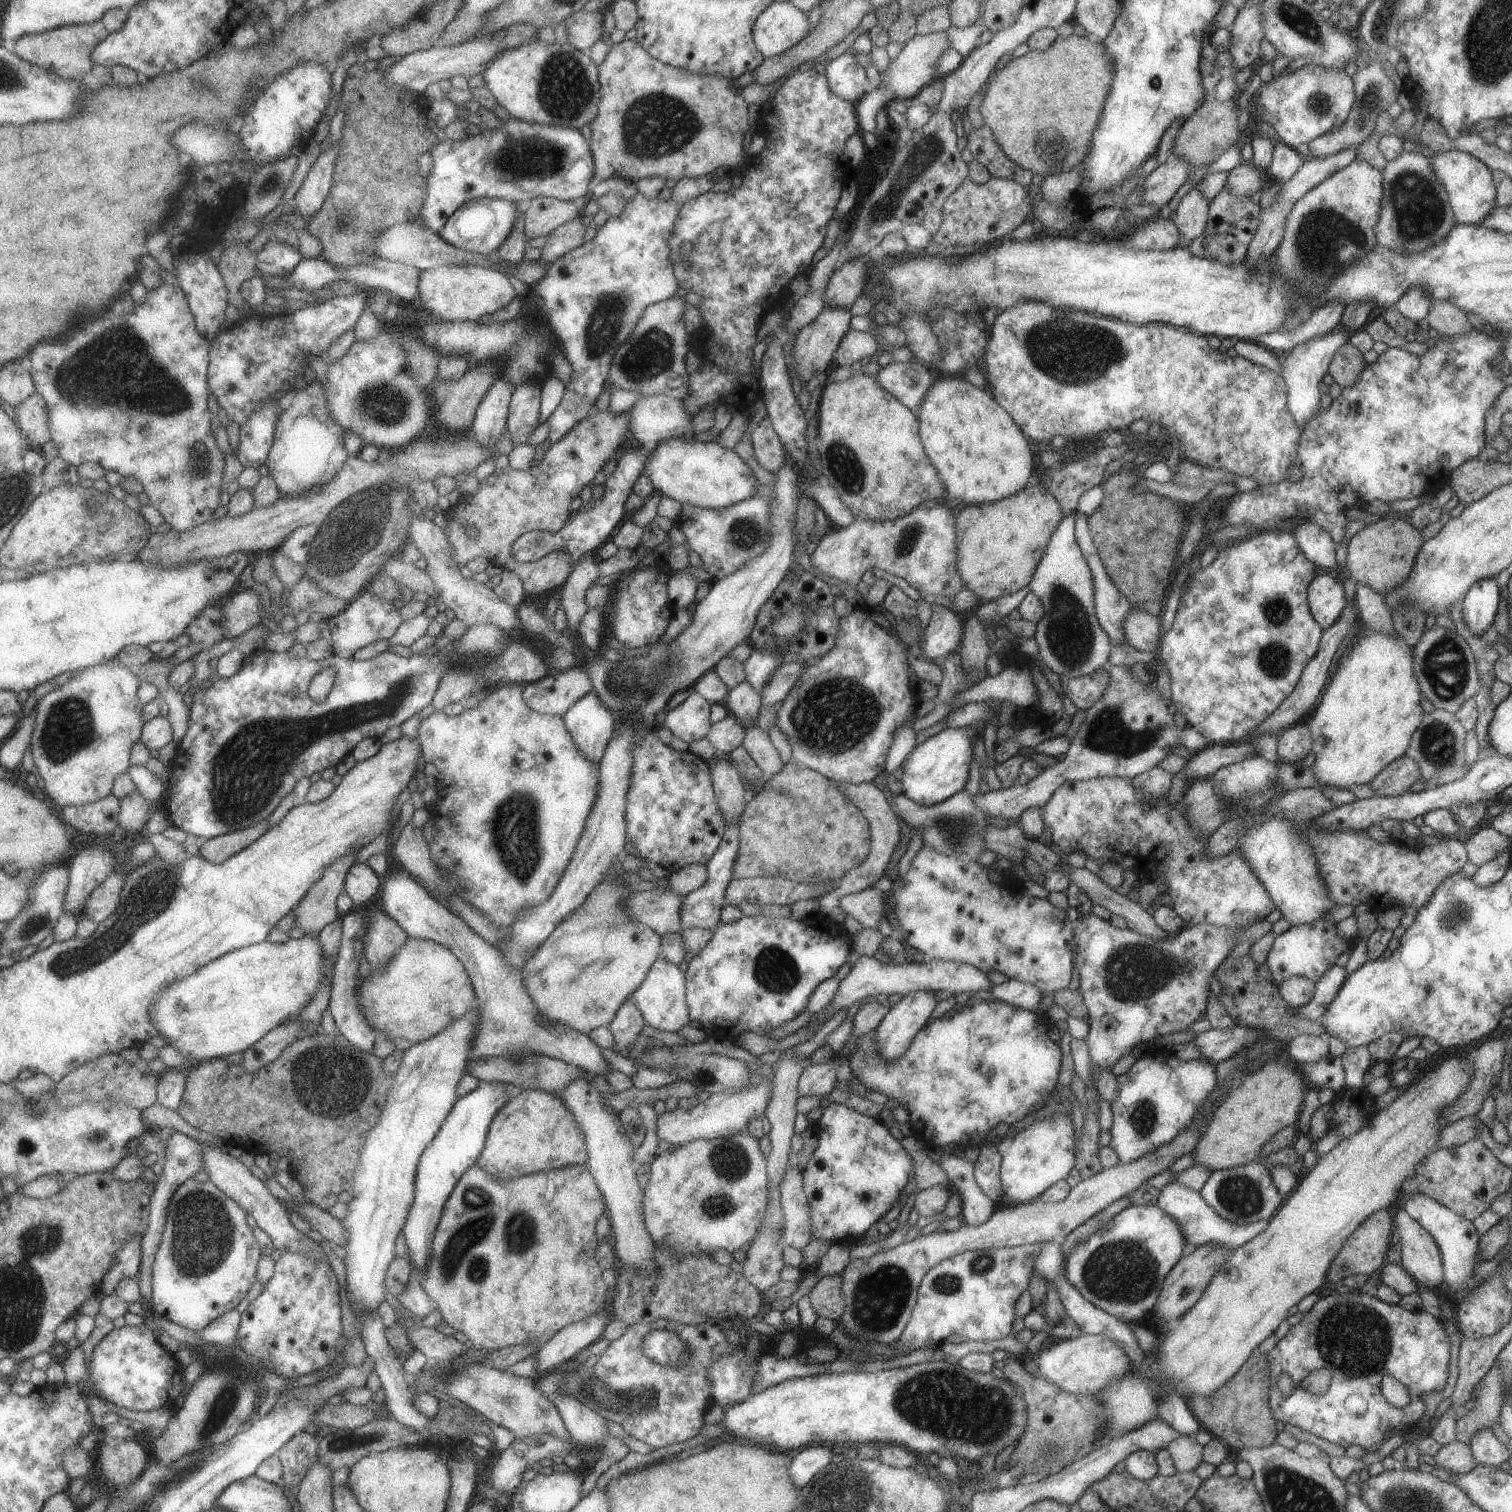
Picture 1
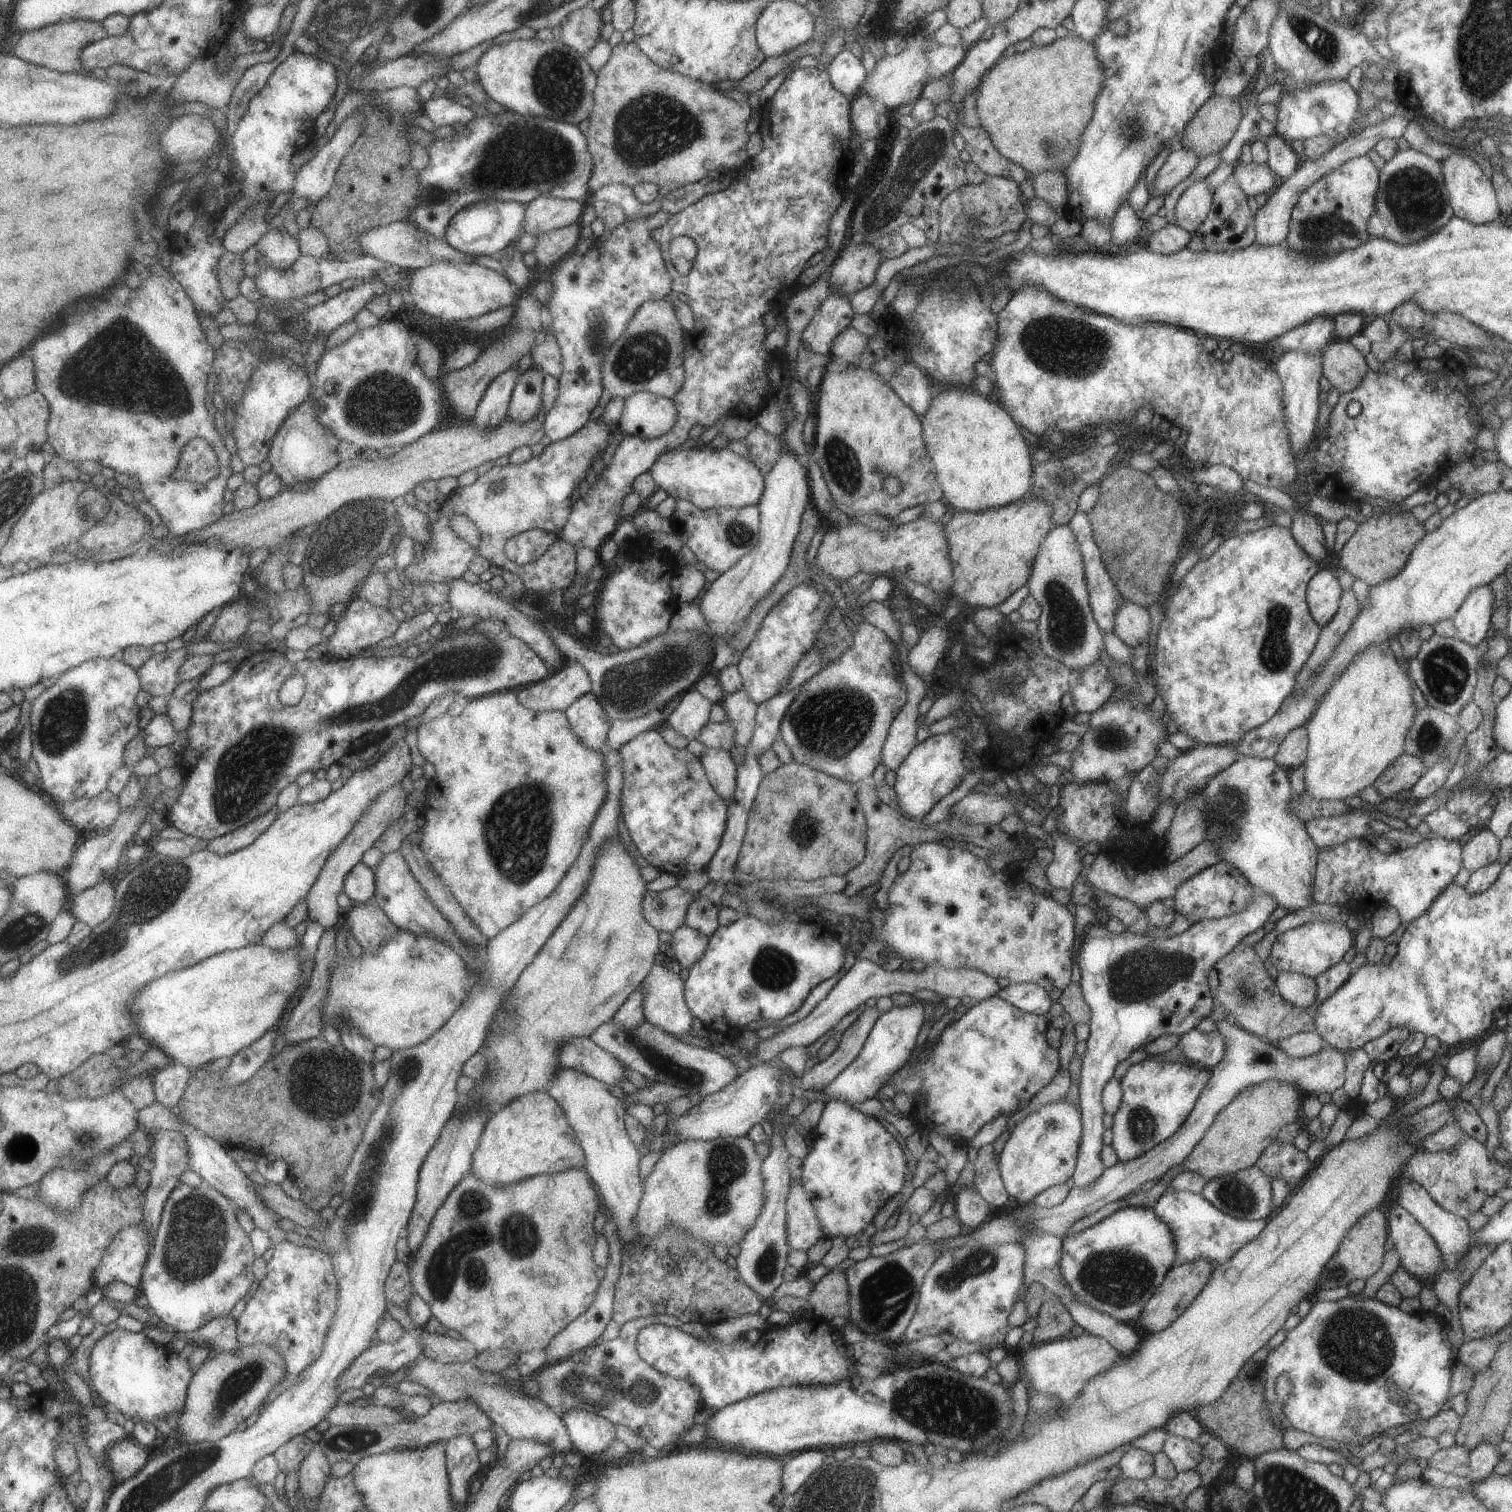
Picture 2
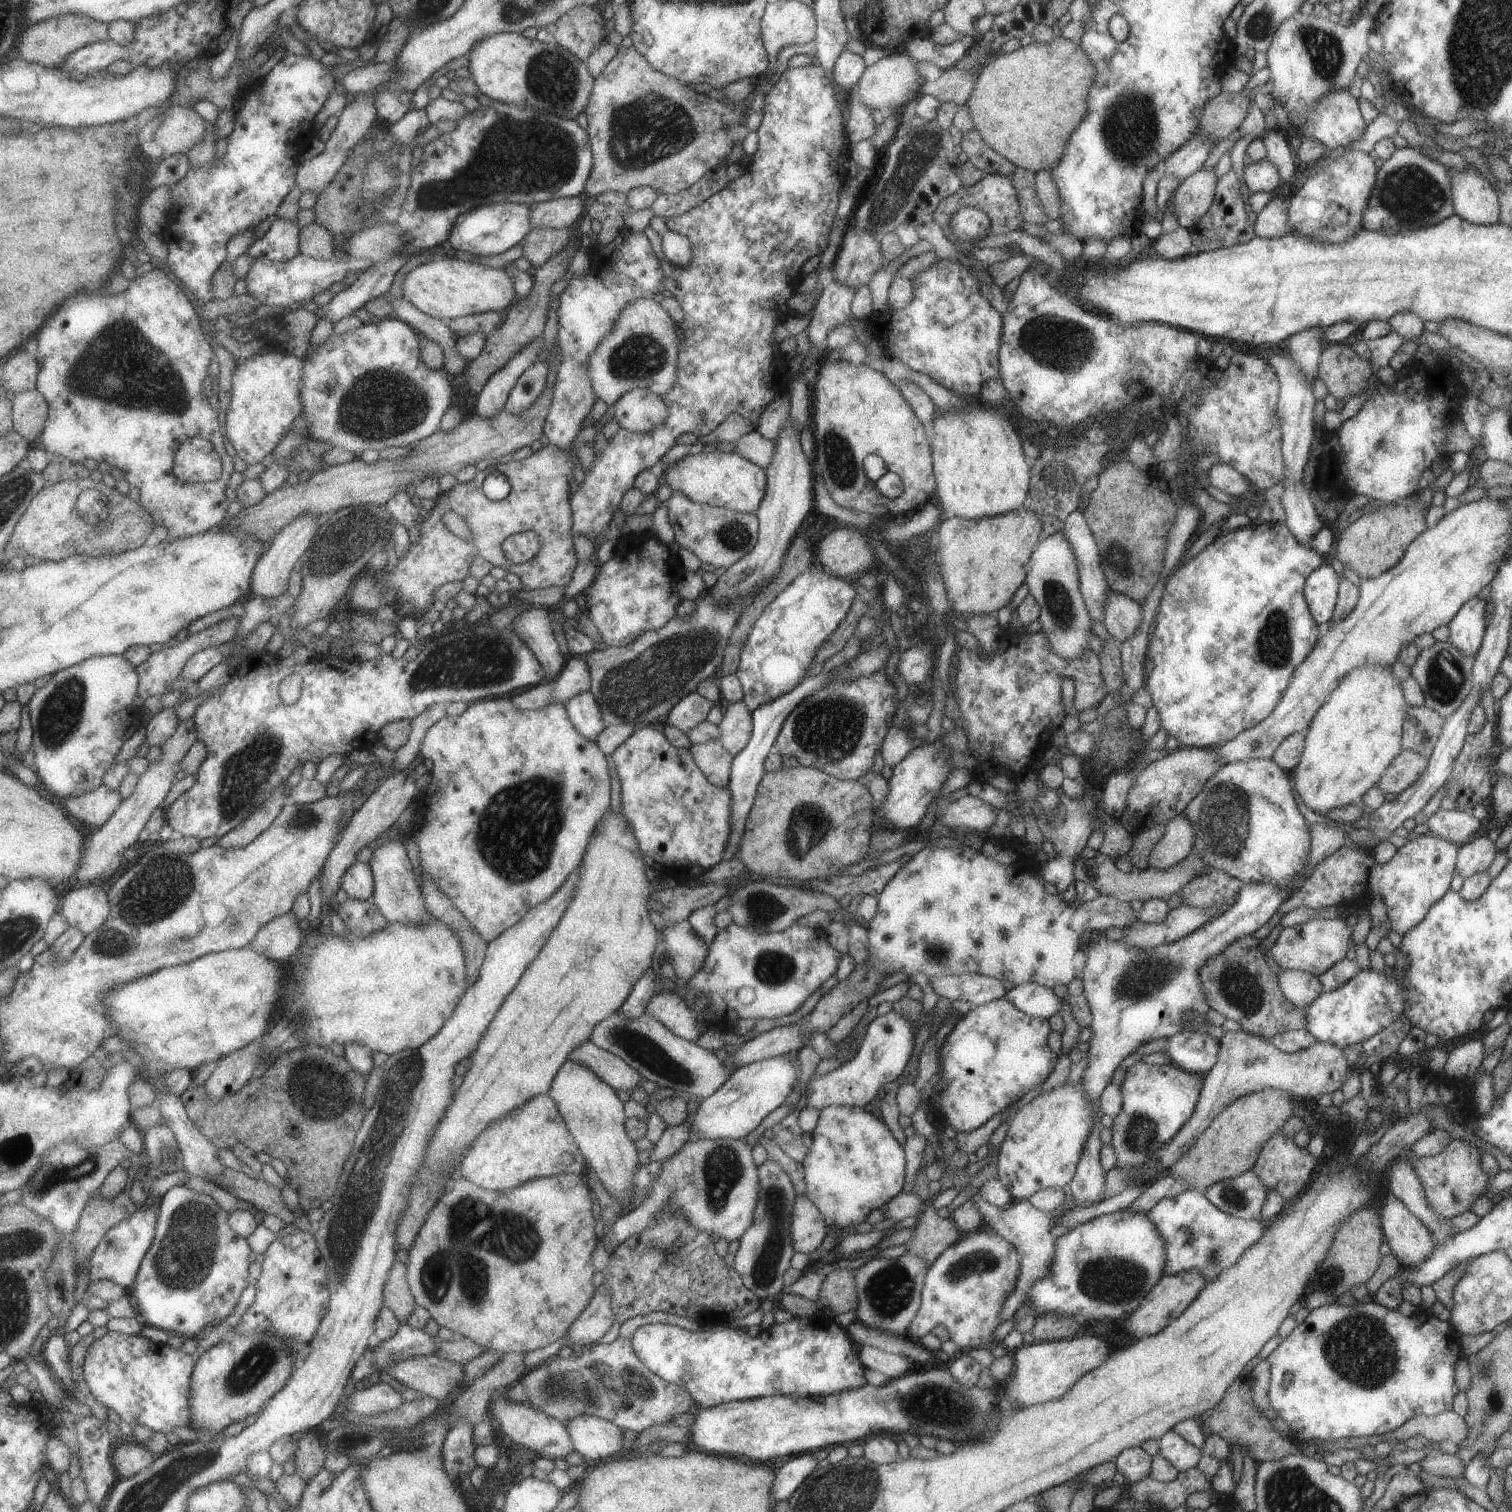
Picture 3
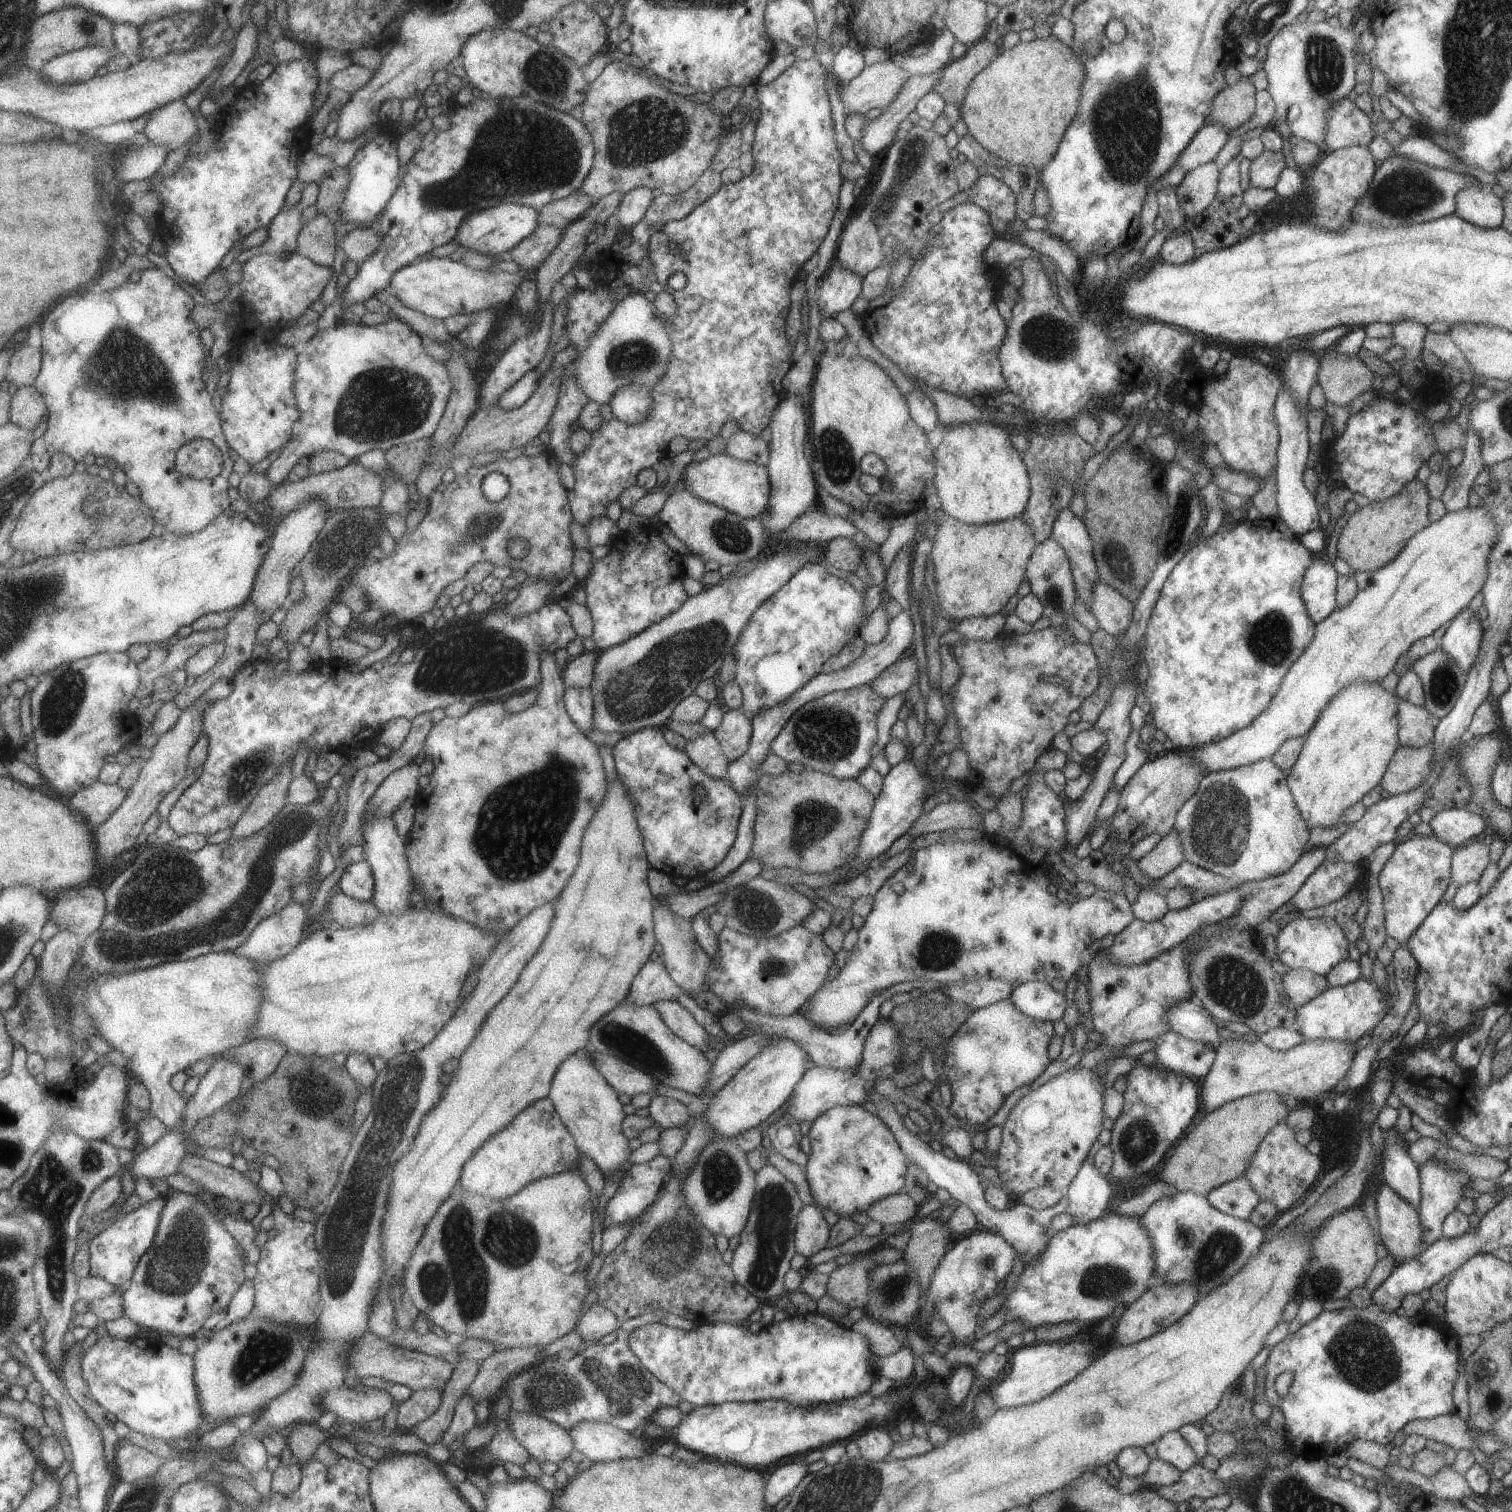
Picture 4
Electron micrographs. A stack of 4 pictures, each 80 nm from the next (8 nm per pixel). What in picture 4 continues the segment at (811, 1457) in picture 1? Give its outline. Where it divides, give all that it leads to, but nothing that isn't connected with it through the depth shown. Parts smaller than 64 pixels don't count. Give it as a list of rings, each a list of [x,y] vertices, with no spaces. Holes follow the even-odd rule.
[[[787,1462],[783,1466],[777,1466],[771,1474],[762,1474],[765,1504],[775,1506],[781,1498],[789,1495],[807,1474],[807,1467],[805,1462]]]

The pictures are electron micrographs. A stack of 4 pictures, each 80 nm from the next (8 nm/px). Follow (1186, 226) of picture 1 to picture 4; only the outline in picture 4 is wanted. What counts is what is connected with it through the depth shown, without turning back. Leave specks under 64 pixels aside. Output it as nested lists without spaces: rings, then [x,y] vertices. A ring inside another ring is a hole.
[[[1212,161],[1205,162],[1185,173],[1175,188],[1185,218],[1185,224],[1213,201],[1219,182],[1219,168]]]

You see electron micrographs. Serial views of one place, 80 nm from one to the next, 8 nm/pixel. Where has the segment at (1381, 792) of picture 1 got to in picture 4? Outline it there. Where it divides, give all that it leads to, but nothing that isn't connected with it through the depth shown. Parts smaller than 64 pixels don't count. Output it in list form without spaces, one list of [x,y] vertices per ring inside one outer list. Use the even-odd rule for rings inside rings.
[[[1433,739],[1421,747],[1397,747],[1387,762],[1380,786],[1391,796],[1423,784],[1433,768]]]

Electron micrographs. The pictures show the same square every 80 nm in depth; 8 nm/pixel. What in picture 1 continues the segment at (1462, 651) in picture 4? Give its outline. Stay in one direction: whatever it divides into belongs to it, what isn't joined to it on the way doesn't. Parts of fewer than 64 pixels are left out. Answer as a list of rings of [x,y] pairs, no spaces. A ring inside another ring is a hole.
[[[1481,578],[1473,582],[1461,602],[1461,620],[1473,634],[1489,633],[1500,601],[1495,578]]]

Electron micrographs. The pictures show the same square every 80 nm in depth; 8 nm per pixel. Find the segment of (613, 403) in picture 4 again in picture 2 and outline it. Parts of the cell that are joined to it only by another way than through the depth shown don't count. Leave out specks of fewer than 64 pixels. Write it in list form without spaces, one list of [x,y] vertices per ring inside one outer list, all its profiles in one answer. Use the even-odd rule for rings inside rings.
[[[635,392],[623,400],[619,414],[619,430],[641,440],[657,438],[673,428],[675,406],[669,398],[649,392]]]

